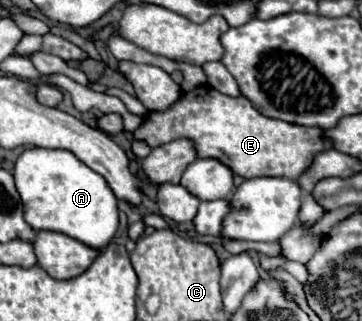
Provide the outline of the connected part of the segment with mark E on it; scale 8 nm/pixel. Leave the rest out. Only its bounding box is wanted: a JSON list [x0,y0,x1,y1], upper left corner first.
[132,86,330,180]

